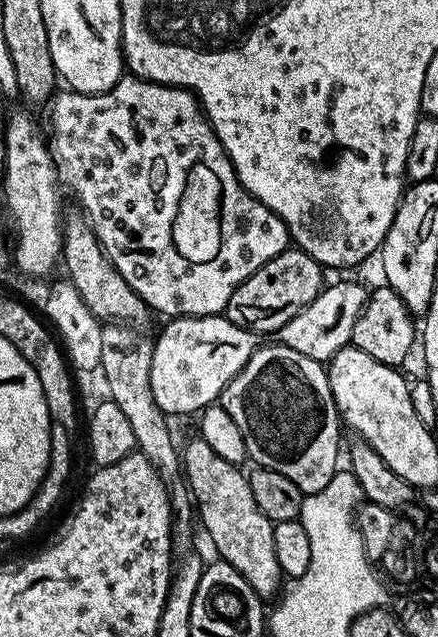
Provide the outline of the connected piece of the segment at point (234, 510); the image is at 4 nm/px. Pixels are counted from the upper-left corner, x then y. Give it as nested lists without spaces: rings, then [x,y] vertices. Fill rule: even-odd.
[[[193,439],[182,449],[182,473],[199,524],[200,521],[204,524],[213,547],[220,552],[217,553],[219,560],[230,563],[230,567],[234,567],[234,571],[238,571],[238,575],[242,575],[242,579],[254,587],[261,599],[275,598],[282,589],[282,574],[278,567],[278,555],[274,555],[274,523],[262,515],[258,503],[254,503],[254,494],[250,491],[245,470],[214,455],[214,451],[210,451],[210,443]]]

